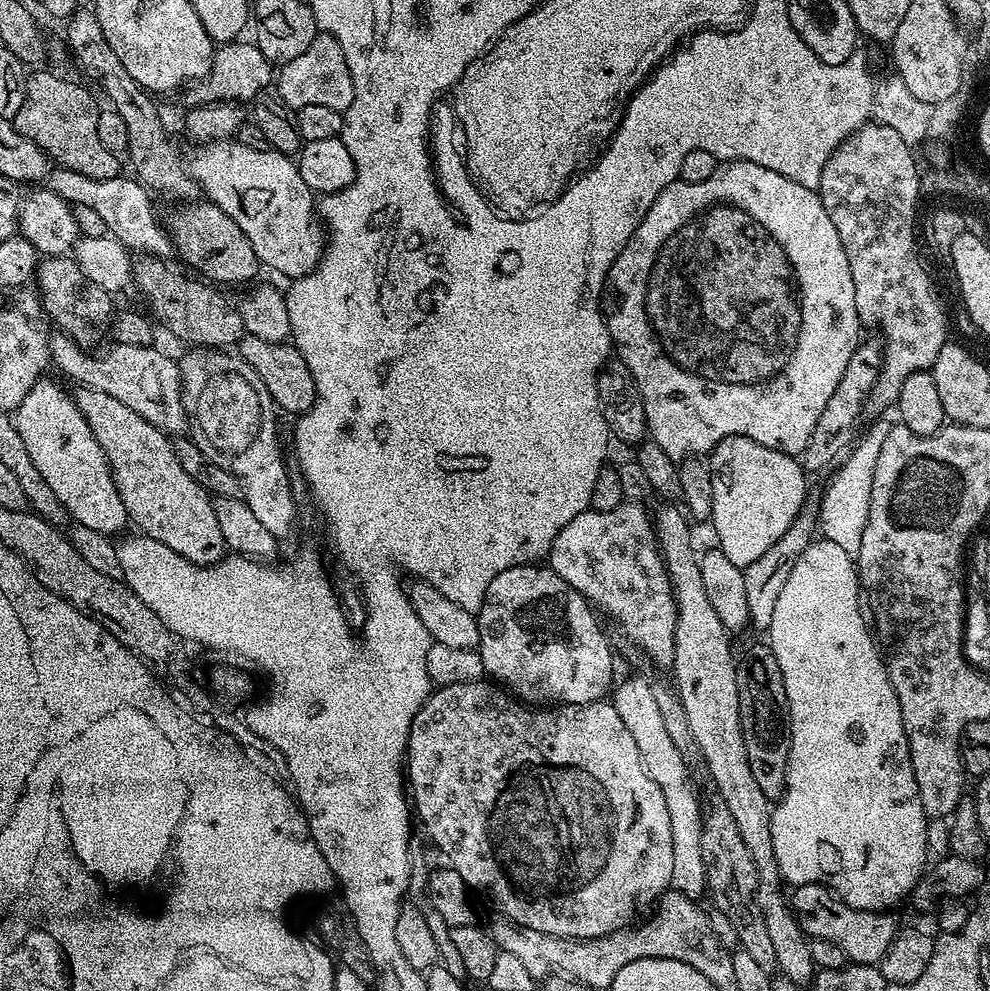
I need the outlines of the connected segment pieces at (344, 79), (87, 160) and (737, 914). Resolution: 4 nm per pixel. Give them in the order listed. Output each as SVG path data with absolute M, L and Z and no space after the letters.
M318 34L306 51L298 54L298 58L290 58L278 72L274 80L274 88L279 92L286 106L298 109L302 106L330 106L333 110L347 112L354 98L354 82L350 74L350 66L346 66L346 54L342 54L342 46L331 34Z
M36 70L36 72L27 77L24 82L24 101L22 102L22 106L18 106L18 110L16 111L15 116L11 117L12 125L16 127L18 130L18 134L22 134L22 138L28 138L30 142L34 142L34 146L38 146L40 149L44 151L48 155L49 161L55 162L59 167L69 168L70 170L74 170L78 174L86 174L86 178L98 178L101 180L102 178L114 178L115 176L121 175L122 168L120 168L120 160L121 157L117 155L115 152L111 152L109 148L106 146L102 146L102 138L98 138L98 118L101 114L101 109L99 107L96 108L96 100L91 96L90 93L87 92L86 89L83 88L80 84L75 84L72 80L67 80L64 76L59 76L56 72L40 72L44 70Z
M705 781L704 794L703 790L700 796L701 812L703 818L702 832L702 858L704 869L707 870L706 888L708 896L712 898L711 905L722 911L726 918L730 920L734 926L737 943L739 947L746 950L750 958L763 969L773 971L776 968L776 959L774 958L774 946L771 944L770 934L767 933L766 920L762 916L762 912L758 909L756 900L757 886L757 868L750 852L746 849L746 842L742 840L742 834L738 831L738 824L730 813L726 802L722 799L720 792L717 792L713 783Z

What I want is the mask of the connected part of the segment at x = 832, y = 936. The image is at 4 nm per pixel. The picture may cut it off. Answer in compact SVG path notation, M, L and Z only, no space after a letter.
M798 884L793 892L796 893L790 896L790 907L808 937L832 942L842 950L848 962L879 965L898 931L898 923L896 924L891 911L867 912L851 908L823 884Z

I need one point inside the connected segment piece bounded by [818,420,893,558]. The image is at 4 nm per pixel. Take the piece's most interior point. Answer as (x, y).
(842, 515)

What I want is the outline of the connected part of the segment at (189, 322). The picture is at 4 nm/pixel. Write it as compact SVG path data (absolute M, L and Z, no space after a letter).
M144 254L133 263L132 284L148 303L147 311L153 317L160 316L161 322L178 339L192 344L188 346L199 346L204 350L228 350L239 345L246 334L239 307L233 301L231 304L220 293L223 291L219 287L189 274L179 263L176 265L172 262L168 258Z

